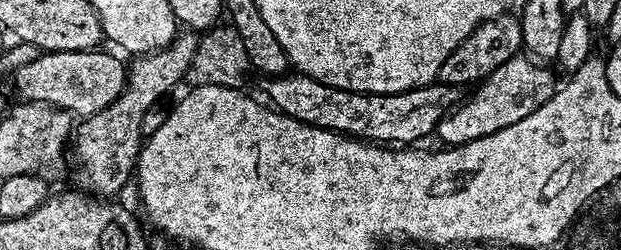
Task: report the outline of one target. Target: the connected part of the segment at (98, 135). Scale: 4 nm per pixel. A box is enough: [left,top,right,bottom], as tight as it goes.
[70,32,198,200]

